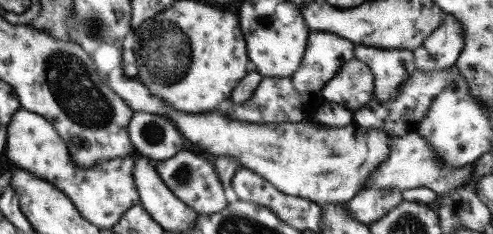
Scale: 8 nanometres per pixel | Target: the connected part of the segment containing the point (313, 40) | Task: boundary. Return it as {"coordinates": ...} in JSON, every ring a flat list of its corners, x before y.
{"coordinates":[[310,30,303,57,301,58,297,71,289,77,293,87,297,90,298,100,305,107,312,101,321,104,324,99,320,96,323,84,329,81,334,73,350,59,354,58,354,44,334,33]]}

